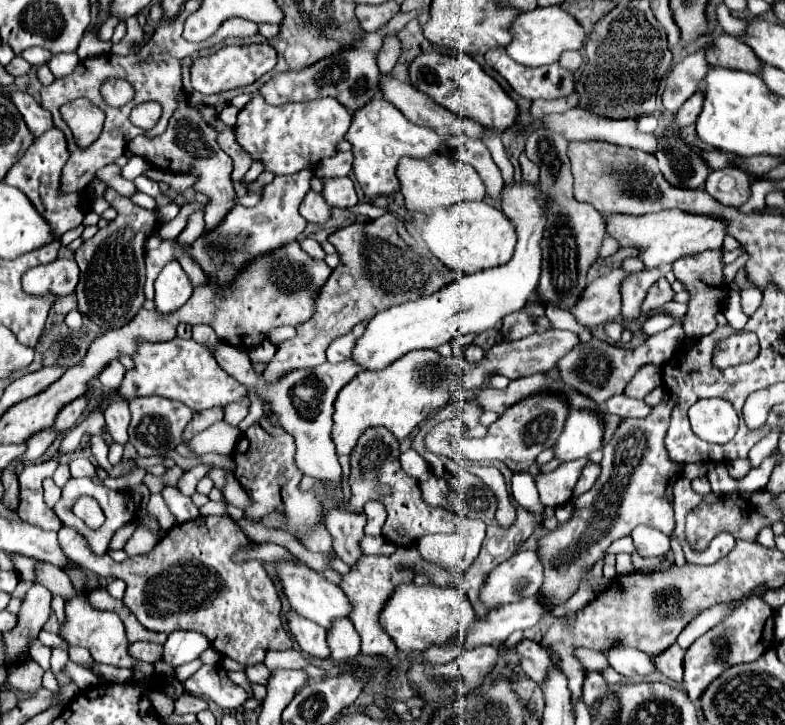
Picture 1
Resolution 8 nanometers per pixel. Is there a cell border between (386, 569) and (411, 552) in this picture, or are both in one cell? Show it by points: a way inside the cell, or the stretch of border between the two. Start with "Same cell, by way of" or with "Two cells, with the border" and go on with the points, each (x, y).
Same cell, by way of (397, 558)

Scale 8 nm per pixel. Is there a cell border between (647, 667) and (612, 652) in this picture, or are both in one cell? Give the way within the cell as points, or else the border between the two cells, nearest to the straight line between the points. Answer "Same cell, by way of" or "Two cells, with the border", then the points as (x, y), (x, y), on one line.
Same cell, by way of (630, 659)

